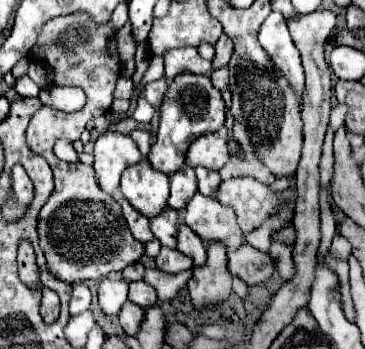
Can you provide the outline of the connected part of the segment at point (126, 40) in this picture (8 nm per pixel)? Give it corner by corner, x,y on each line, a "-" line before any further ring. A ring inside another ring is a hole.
127,22
125,26
119,28
117,32
117,46
119,46
119,56
121,56
121,62
123,62
123,76
125,78
131,78
133,72
135,72
135,48
137,48
137,42
133,38
133,28
131,24

